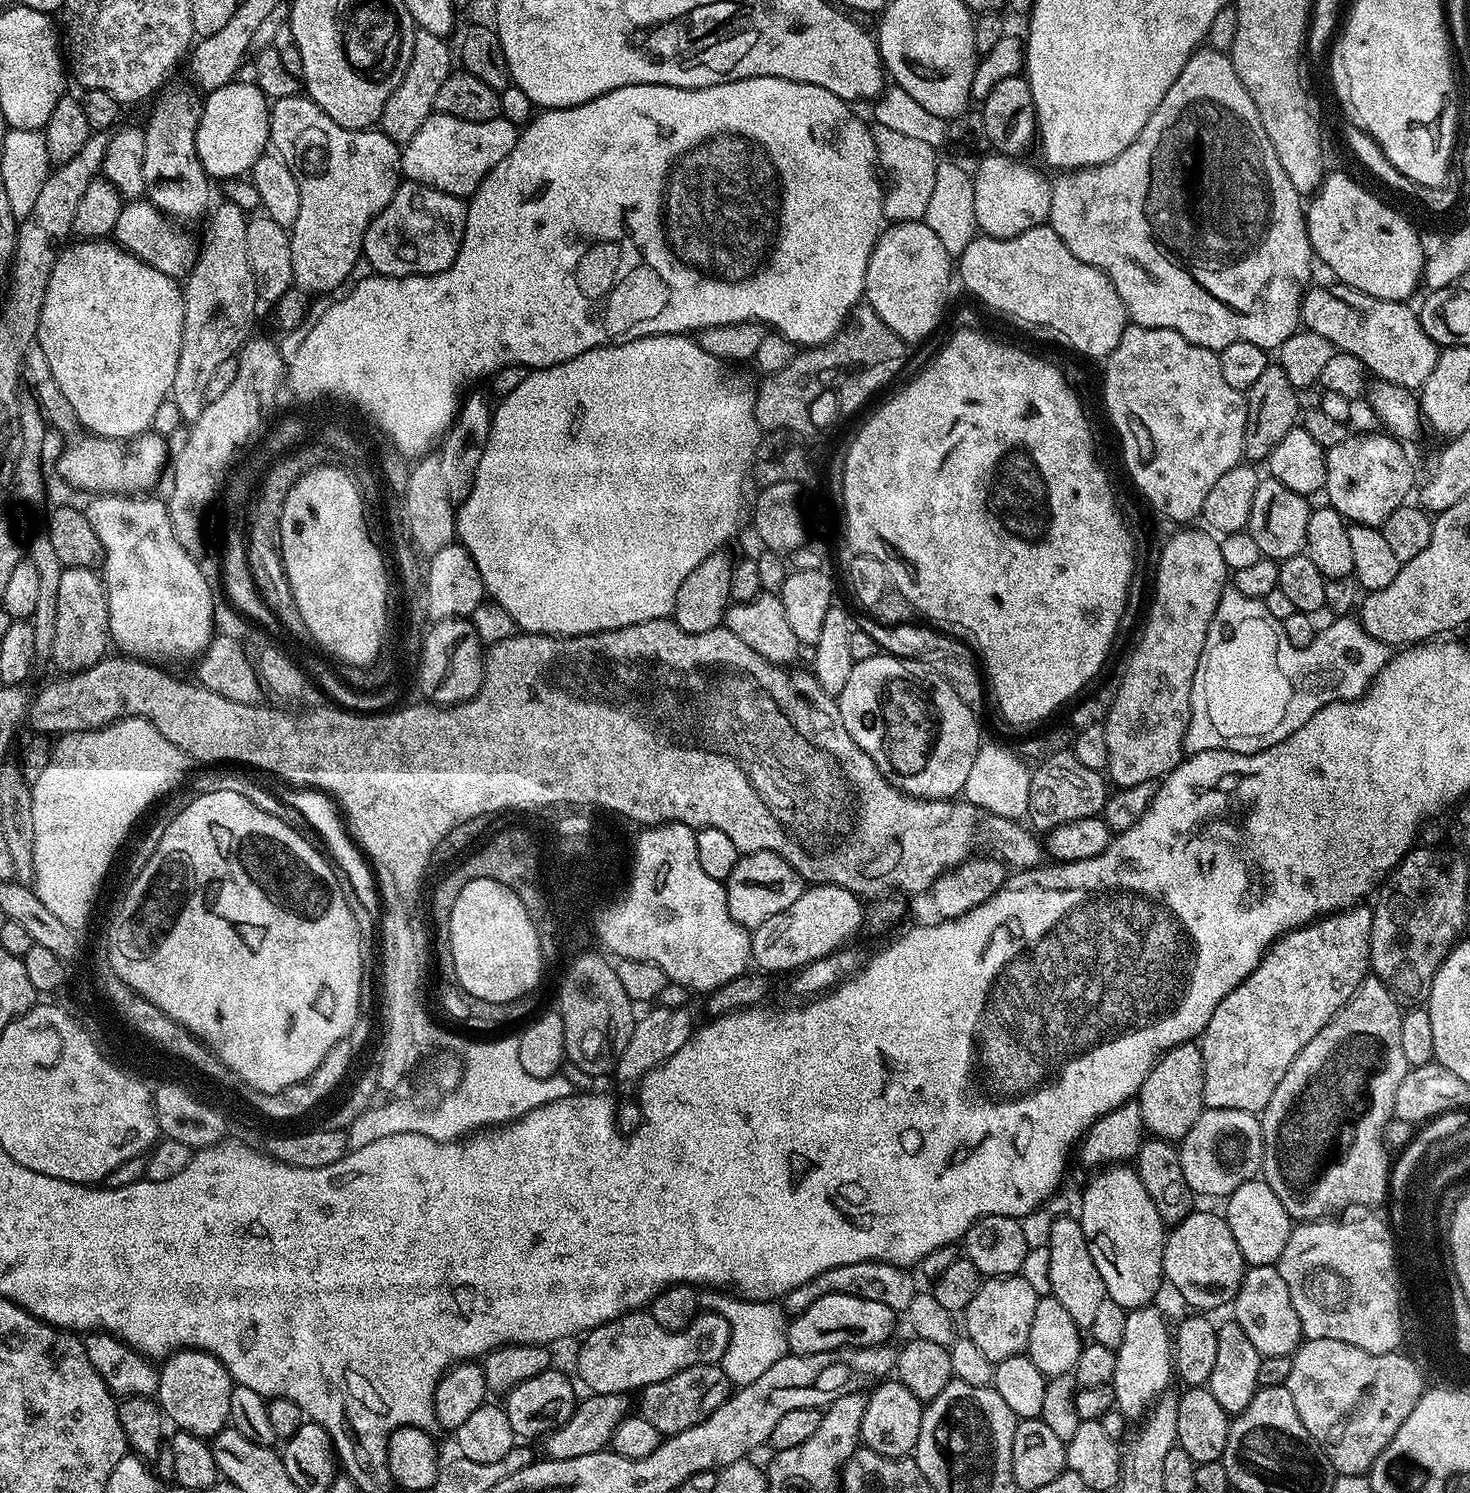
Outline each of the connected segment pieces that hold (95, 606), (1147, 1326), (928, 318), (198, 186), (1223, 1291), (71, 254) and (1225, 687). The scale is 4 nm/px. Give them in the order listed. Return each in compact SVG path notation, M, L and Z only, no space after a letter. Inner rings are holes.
M64 568L59 579L51 663L56 663L61 673L71 674L94 666L109 652L108 603L103 579L90 568Z
M1156 1306L1133 1308L1127 1313L1122 1342L1115 1349L1116 1365L1111 1383L1116 1399L1115 1407L1123 1414L1125 1421L1139 1421L1169 1391L1171 1384L1168 1383L1174 1380L1172 1338L1170 1324L1168 1328L1163 1314Z
M921 221L893 223L885 227L880 234L880 241L872 252L866 266L866 282L863 299L898 334L905 342L924 340L940 324L944 316L944 299L948 296L948 283L954 280L954 260L949 256L941 239L928 224Z
M172 96L164 100L148 116L148 124L143 125L144 137L146 138L146 155L142 158L142 178L144 179L144 190L147 199L152 205L163 212L165 216L173 221L196 220L200 215L207 213L210 208L208 204L208 184L210 177L204 172L202 162L198 158L196 149L196 135L198 134L198 122L200 121L200 110L202 107L201 97L196 96Z
M1193 1210L1191 1214L1167 1233L1164 1241L1164 1274L1163 1279L1172 1283L1172 1288L1189 1304L1192 1310L1208 1310L1204 1308L1220 1308L1231 1305L1235 1301L1240 1283L1244 1277L1246 1265L1242 1258L1242 1250L1238 1250L1238 1242L1234 1242L1234 1234L1230 1234L1230 1226L1223 1215L1215 1216L1212 1212Z
M94 238L73 243L65 247L54 262L54 270L50 274L50 286L46 286L46 298L42 302L42 314L38 322L35 343L40 344L40 352L48 363L51 383L74 406L77 425L94 436L105 436L108 440L130 442L149 431L154 422L154 414L164 400L169 399L174 382L174 370L178 370L178 354L182 350L182 322L184 321L184 294L181 285L162 270L154 270L152 266L142 262L125 252L119 244L108 238Z
M1226 590L1218 602L1214 622L1210 622L1206 646L1192 683L1192 717L1184 739L1185 753L1226 750L1250 754L1266 750L1306 726L1318 710L1360 699L1393 655L1389 645L1370 638L1359 619L1348 614L1336 618L1329 628L1321 627L1310 646L1295 648L1290 646L1283 627L1258 611L1257 600L1246 598L1235 590Z

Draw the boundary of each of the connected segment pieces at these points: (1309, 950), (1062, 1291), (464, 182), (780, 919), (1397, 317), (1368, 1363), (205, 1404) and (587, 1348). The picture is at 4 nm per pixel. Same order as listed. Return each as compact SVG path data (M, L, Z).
M1361 902L1355 908L1333 912L1285 932L1270 945L1255 970L1218 1002L1198 1040L1204 1063L1205 1108L1246 1110L1257 1114L1264 1111L1266 1102L1270 1102L1270 1094L1278 1090L1282 1074L1290 1070L1290 1062L1298 1058L1302 1046L1306 1046L1306 1042L1334 1018L1336 1011L1360 989L1364 977L1369 975L1372 908L1366 905Z
M1068 1214L1055 1217L1046 1247L1050 1250L1050 1294L1062 1303L1076 1325L1082 1330L1088 1330L1107 1292L1105 1282L1090 1256L1079 1221Z
M434 111L418 132L403 145L400 171L405 181L425 184L451 196L470 198L484 181L484 176L514 150L517 125L503 118L490 122L466 122L450 114Z
M833 884L809 885L793 905L771 915L761 926L753 929L753 963L768 974L797 971L842 948L860 928L863 929L865 920L863 901L852 891Z
M1331 282L1325 288L1309 287L1300 304L1303 327L1314 334L1322 334L1333 349L1354 354L1365 369L1381 381L1400 388L1419 390L1434 370L1441 349L1422 330L1418 312L1411 303L1374 298L1349 284Z
M1318 1338L1304 1340L1292 1356L1290 1378L1286 1385L1290 1390L1290 1398L1294 1398L1294 1407L1298 1409L1298 1418L1302 1418L1302 1426L1310 1430L1310 1438L1314 1438L1339 1475L1365 1475L1378 1454L1386 1450L1390 1438L1398 1434L1398 1426L1410 1418L1410 1410L1418 1406L1420 1395L1426 1390L1426 1380L1421 1369L1420 1372L1416 1369L1415 1362L1402 1353L1397 1350L1370 1354L1366 1350L1358 1350L1358 1346L1350 1346L1334 1338Z
M185 1348L173 1352L163 1361L154 1399L165 1417L177 1424L175 1427L179 1431L189 1432L191 1436L211 1438L229 1427L230 1394L233 1387L232 1376L218 1358L196 1348Z
M637 1310L592 1329L580 1342L576 1372L589 1393L636 1394L641 1388L662 1382L690 1366L719 1364L730 1342L730 1326L726 1318L704 1310L681 1332L671 1332L654 1322L651 1311Z

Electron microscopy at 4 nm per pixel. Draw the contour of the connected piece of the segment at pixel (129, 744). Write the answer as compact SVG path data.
M142 716L115 720L92 732L70 732L55 741L46 770L30 784L34 816L34 891L46 910L66 922L68 929L76 930L87 922L92 912L92 899L120 843L127 838L136 819L183 778L188 764L189 757L178 750L174 742L166 742L155 726Z

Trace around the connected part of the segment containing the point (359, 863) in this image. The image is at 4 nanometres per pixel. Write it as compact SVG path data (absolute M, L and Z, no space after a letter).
M282 786L284 788L277 789L277 796L284 804L296 808L306 818L308 827L313 833L315 832L322 838L326 844L325 849L333 862L333 865L348 876L349 884L354 894L358 897L358 902L362 902L362 906L374 916L380 912L380 896L376 890L374 876L371 872L373 869L367 860L367 857L359 849L359 845L352 839L348 830L345 828L343 819L339 814L335 801L327 794L319 789L296 789L292 786Z

